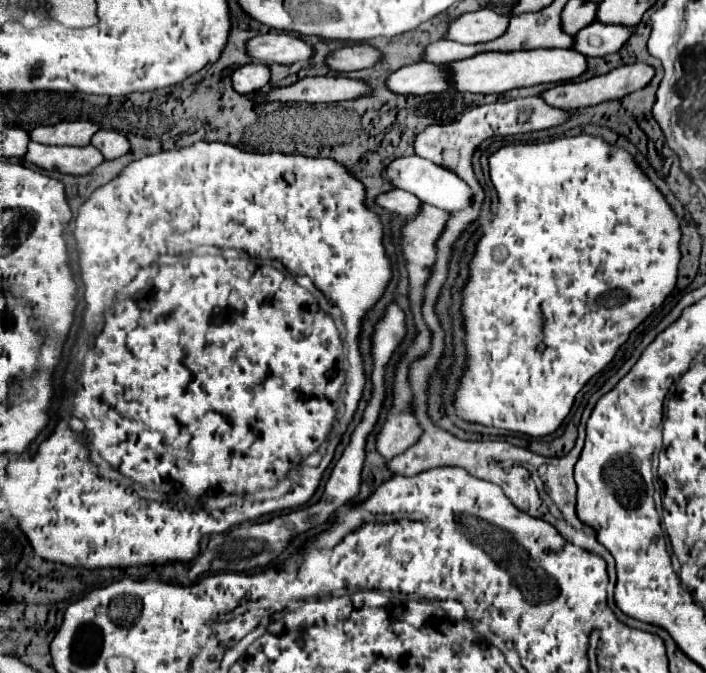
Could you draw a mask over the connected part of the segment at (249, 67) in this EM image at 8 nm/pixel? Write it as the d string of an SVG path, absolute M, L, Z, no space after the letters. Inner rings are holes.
M257 62L239 66L231 74L231 84L233 84L235 92L239 92L243 96L251 96L251 92L259 92L259 88L269 84L269 68L263 64L257 64Z

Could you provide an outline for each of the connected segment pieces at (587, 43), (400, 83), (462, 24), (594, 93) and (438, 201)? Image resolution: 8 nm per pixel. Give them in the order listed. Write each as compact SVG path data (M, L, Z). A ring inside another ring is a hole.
M591 22L573 36L573 50L583 56L607 56L611 52L617 52L629 34L631 28Z
M411 64L403 66L387 76L387 88L395 94L429 94L429 92L449 92L439 76L439 64Z
M477 10L467 12L455 20L451 20L445 38L461 44L487 42L497 38L503 30L507 30L509 16L495 14L493 10Z
M627 64L623 68L615 68L609 74L603 76L595 76L589 78L585 82L565 82L565 84L557 84L545 92L541 92L541 98L545 104L553 106L553 108L563 108L563 110L575 110L575 108L585 108L585 106L595 106L607 100L617 100L623 98L635 90L641 90L647 86L647 82L653 76L653 68L647 64Z
M403 156L403 158L393 160L387 168L383 168L383 178L389 180L395 188L415 194L421 202L437 206L447 212L463 210L469 206L469 200L471 200L471 190L467 184L463 184L463 180L459 180L459 176L455 176L455 174L447 172L445 168L439 168L437 164L423 160L419 156ZM385 170L387 170L387 176L385 176Z

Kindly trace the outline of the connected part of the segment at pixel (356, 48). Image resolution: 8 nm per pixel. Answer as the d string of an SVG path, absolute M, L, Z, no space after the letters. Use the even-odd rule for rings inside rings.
M353 44L333 50L325 58L325 62L335 72L353 72L353 70L371 68L377 58L379 52L375 52L375 48L369 48L369 44Z

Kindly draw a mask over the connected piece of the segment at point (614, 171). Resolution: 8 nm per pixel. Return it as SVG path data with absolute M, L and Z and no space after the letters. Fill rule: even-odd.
M579 134L579 136L555 138L550 142L506 143L489 156L489 178L497 190L499 206L497 206L497 218L489 226L485 226L485 232L477 242L477 250L469 262L469 280L461 290L461 314L463 314L463 328L465 328L467 362L459 378L459 386L455 390L453 406L455 406L455 414L465 422L495 426L501 430L521 432L533 438L541 438L553 434L561 426L561 422L565 420L565 416L569 414L575 402L577 392L587 384L589 378L599 374L613 360L615 352L623 342L627 342L629 334L653 310L657 310L671 294L671 290L677 284L677 268L681 260L681 252L679 252L681 228L675 210L659 192L659 188L647 178L647 174L637 166L635 158L627 150L612 146L599 136ZM501 246L507 250L505 262L495 262L493 252L495 248Z

